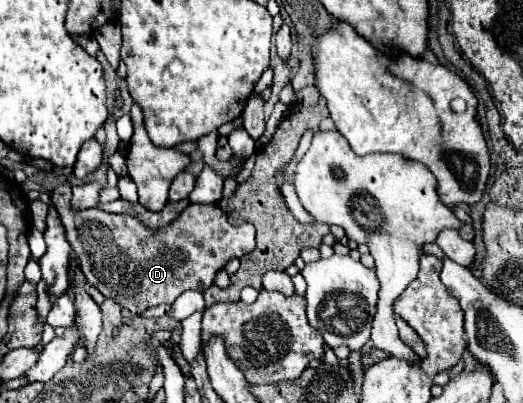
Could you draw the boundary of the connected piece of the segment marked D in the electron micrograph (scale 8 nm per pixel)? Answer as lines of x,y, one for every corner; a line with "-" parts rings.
60,184
52,190
50,200
60,214
66,238
86,280
132,314
140,314
156,304
172,304
186,290
204,292
214,284
216,272
220,272
230,258
242,258
254,250
254,226
232,226
216,204
190,204
178,220
152,236
134,216
90,208
84,218
82,212
70,208
70,196
70,186

